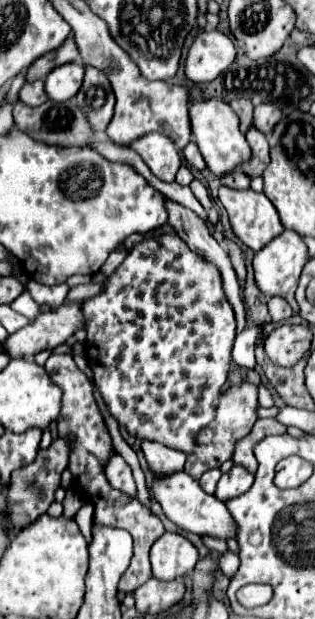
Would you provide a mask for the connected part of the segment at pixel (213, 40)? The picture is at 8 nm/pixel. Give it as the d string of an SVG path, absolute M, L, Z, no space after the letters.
M217 29L201 31L187 53L185 75L195 83L213 81L235 61L235 57L237 49L231 37Z

